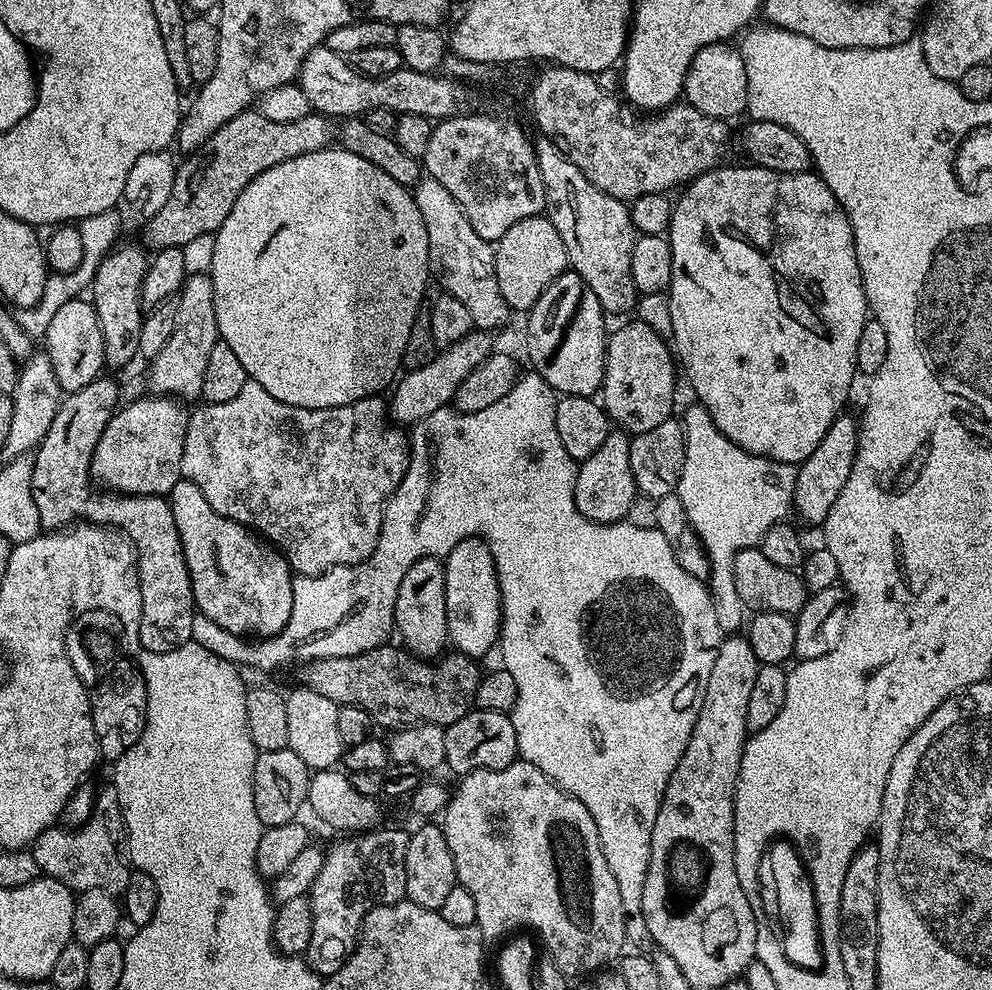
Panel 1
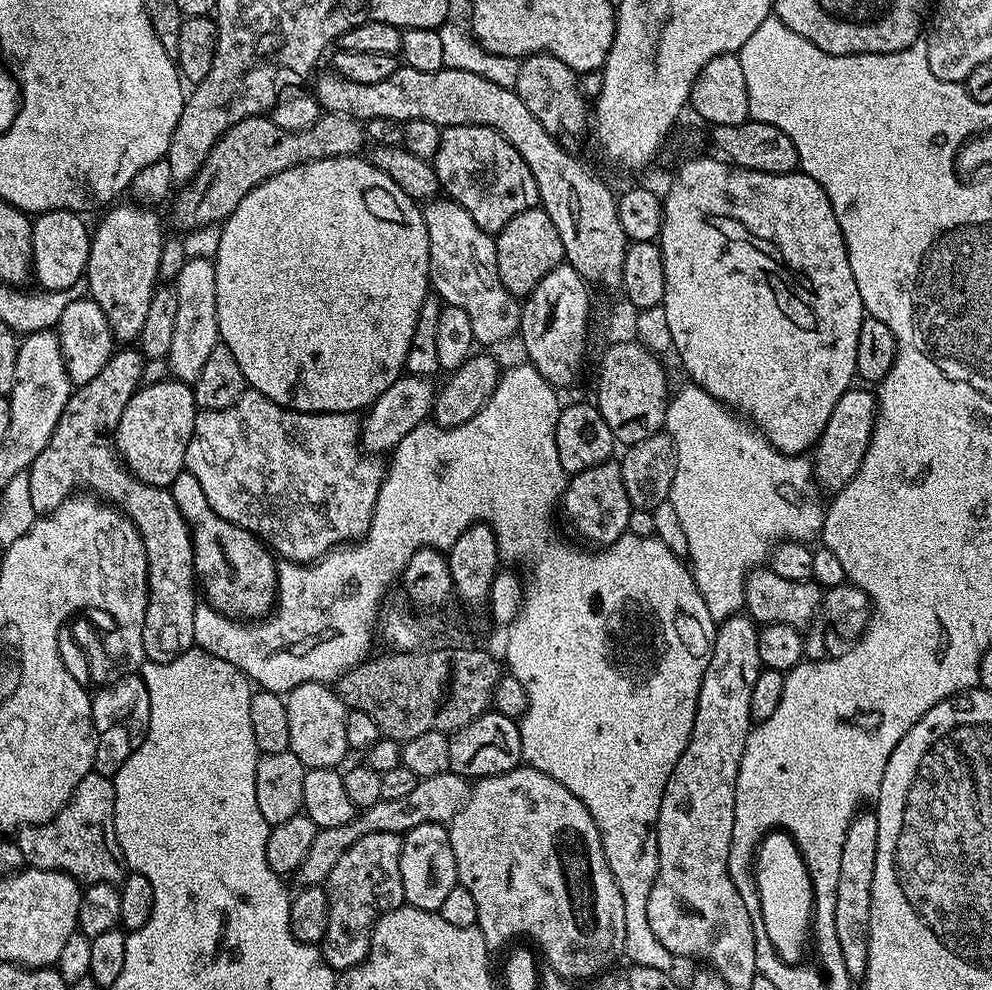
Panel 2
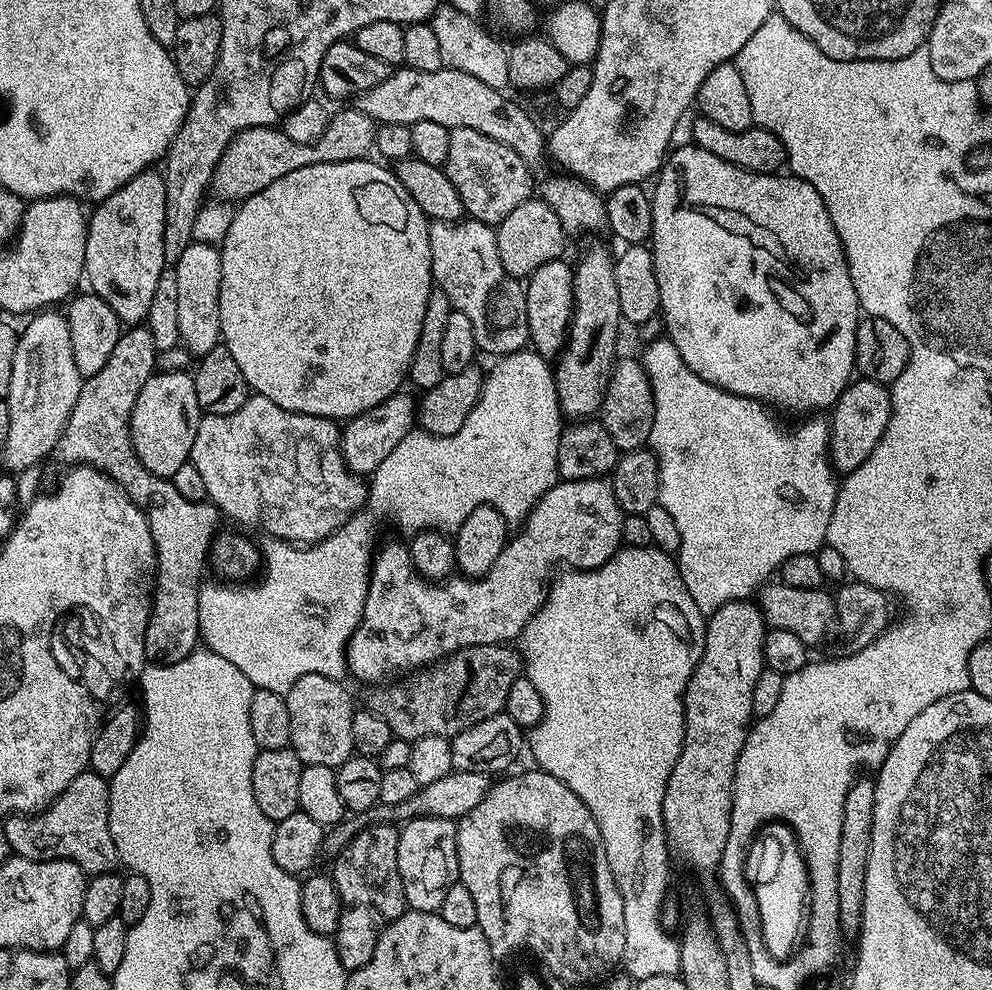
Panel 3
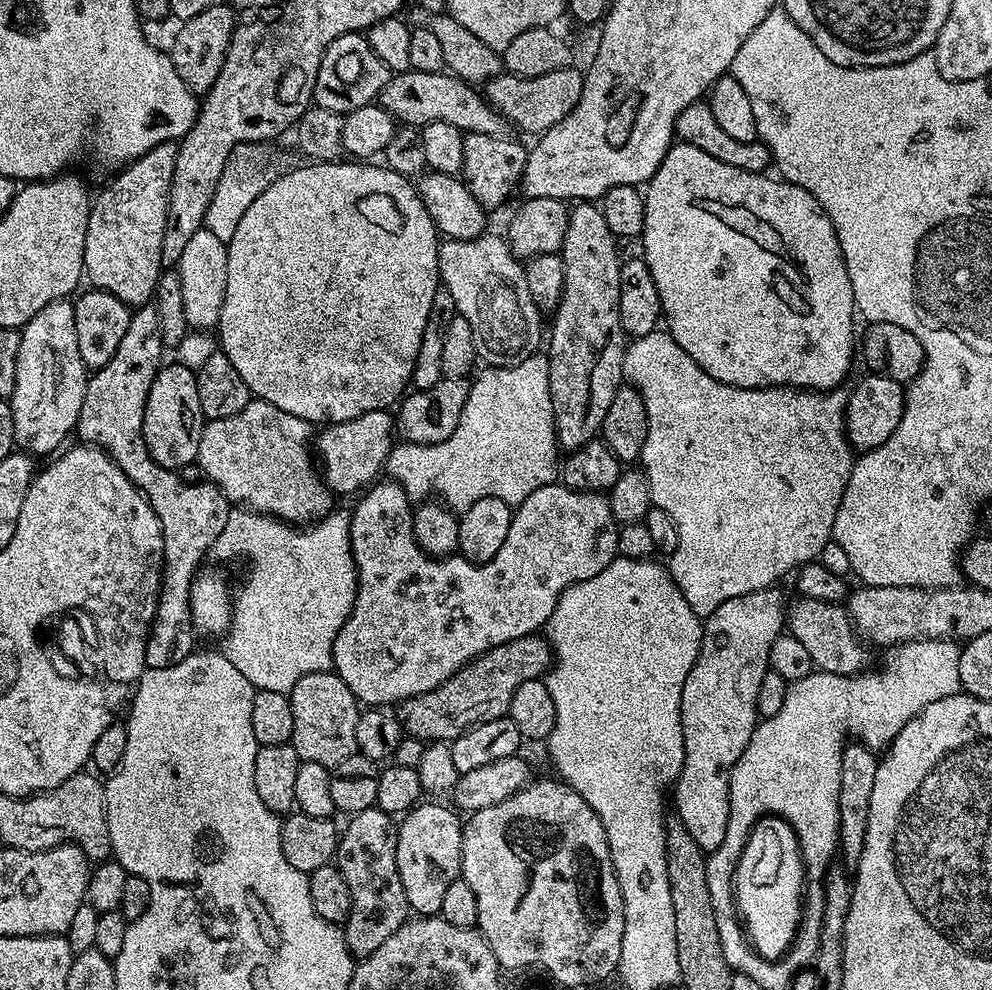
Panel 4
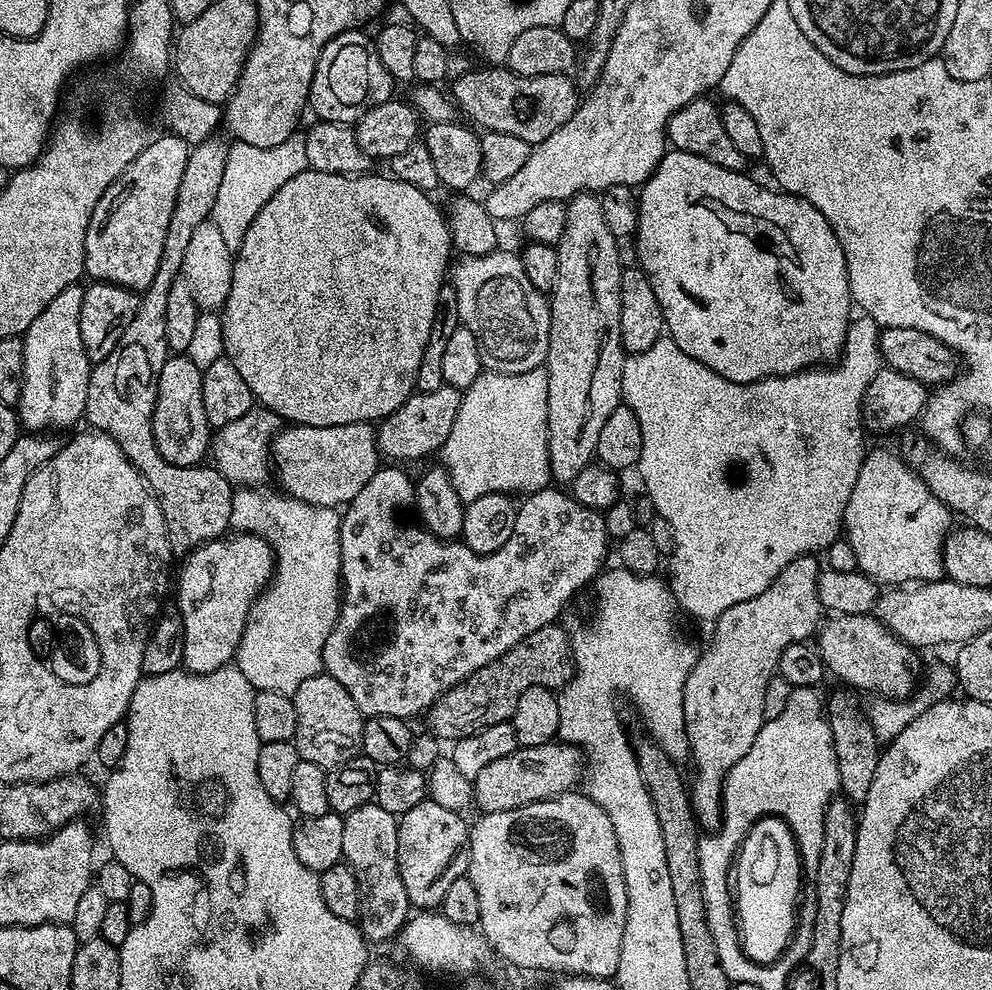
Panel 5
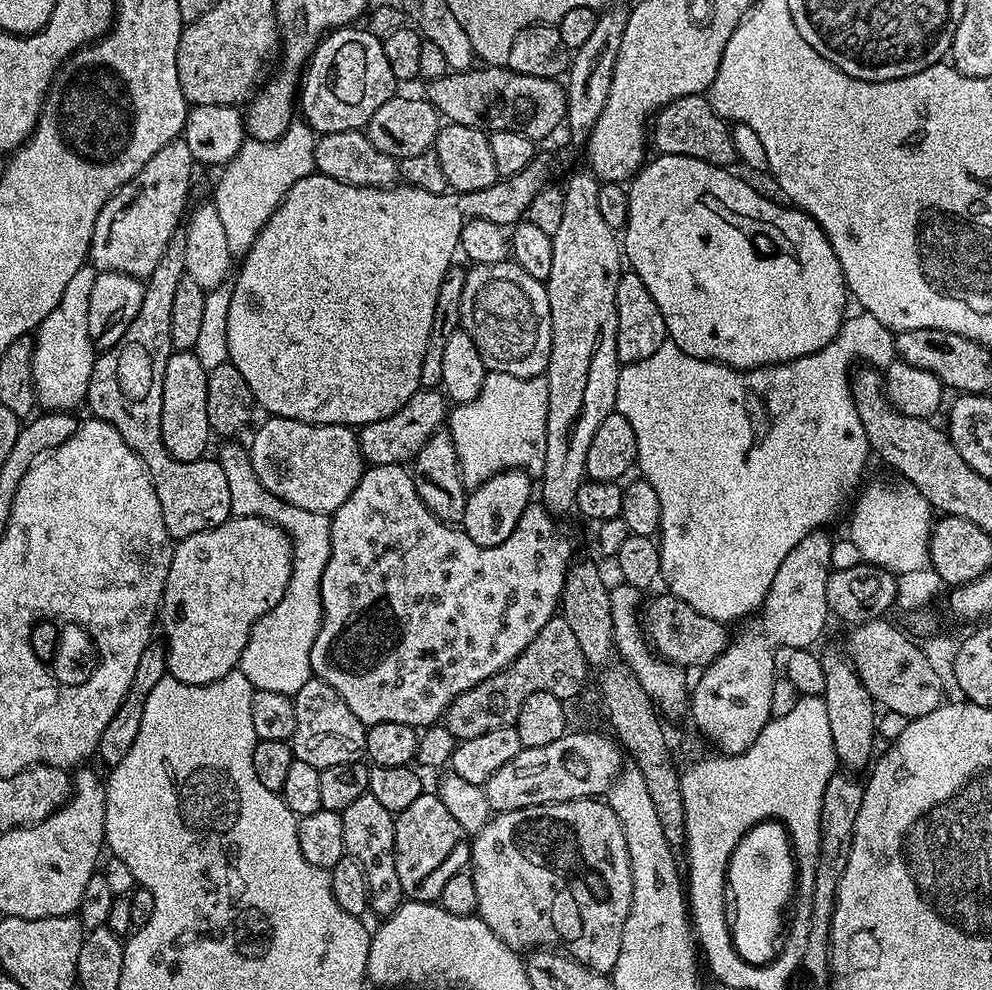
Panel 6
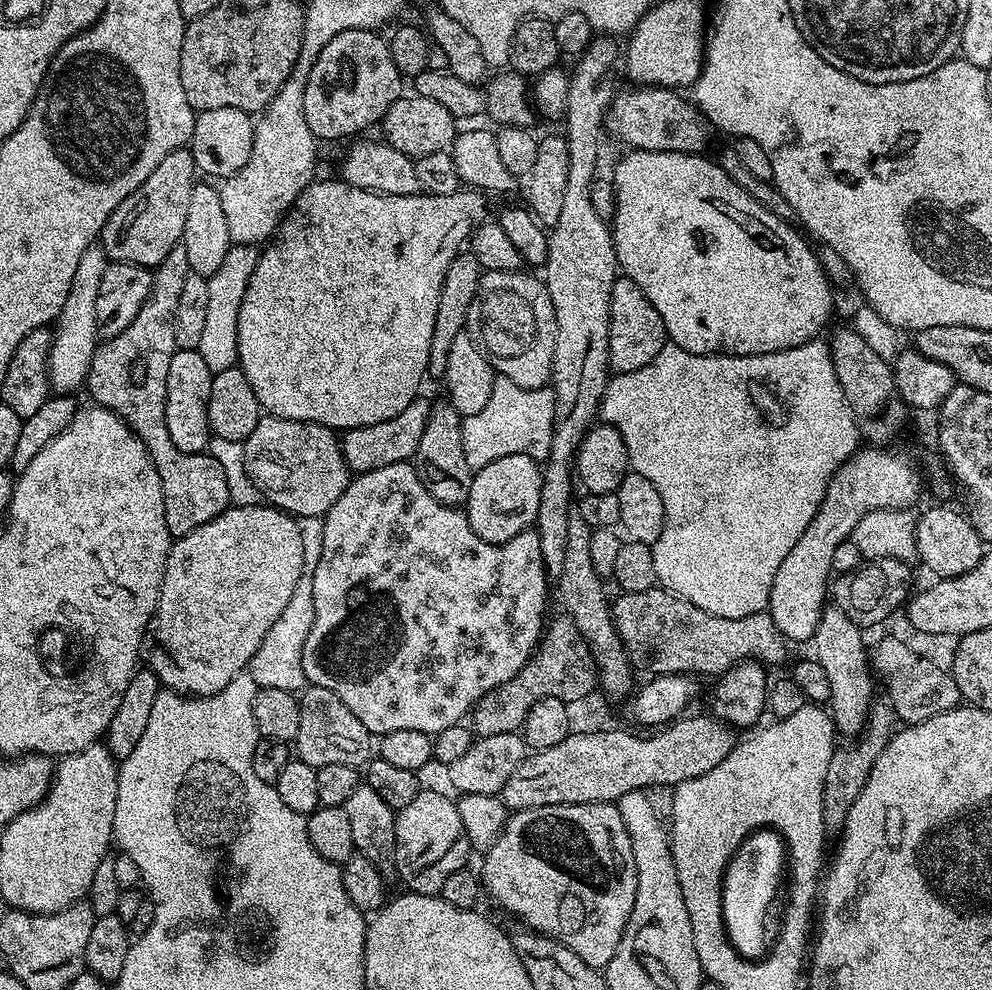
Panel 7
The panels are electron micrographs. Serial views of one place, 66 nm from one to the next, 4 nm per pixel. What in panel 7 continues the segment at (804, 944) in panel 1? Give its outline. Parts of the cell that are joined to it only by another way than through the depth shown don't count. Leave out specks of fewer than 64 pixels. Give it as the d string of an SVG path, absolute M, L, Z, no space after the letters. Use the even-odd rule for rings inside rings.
M757 829L740 844L724 875L723 918L728 941L744 959L761 959L768 948L764 918L786 872L786 845L773 829Z

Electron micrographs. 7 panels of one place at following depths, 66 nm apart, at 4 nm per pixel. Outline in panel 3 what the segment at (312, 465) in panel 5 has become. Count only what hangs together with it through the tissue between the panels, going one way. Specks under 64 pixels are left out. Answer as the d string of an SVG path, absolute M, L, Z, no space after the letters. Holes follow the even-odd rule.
M407 391L395 392L386 402L358 414L354 419L343 425L340 437L340 452L344 455L344 465L349 472L357 474L371 474L382 466L382 462L406 438L408 432L413 431L418 420L418 400L414 395L407 396Z

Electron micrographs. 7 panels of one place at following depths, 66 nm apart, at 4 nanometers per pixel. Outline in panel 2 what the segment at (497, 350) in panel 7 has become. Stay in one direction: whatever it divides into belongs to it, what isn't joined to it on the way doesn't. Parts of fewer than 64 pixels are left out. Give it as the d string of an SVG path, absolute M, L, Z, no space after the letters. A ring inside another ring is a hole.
M437 198L423 205L426 234L430 242L430 266L428 279L430 288L447 306L458 306L458 310L470 318L476 344L500 344L515 337L520 331L521 301L506 286L498 274L496 241L483 232L452 200Z

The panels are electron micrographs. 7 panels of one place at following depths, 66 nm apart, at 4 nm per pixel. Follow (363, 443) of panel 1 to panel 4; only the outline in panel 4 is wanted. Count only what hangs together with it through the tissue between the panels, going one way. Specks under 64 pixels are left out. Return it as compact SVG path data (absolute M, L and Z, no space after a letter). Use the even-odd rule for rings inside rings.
M252 398L238 414L205 423L196 464L207 483L218 486L233 505L276 516L293 526L307 526L323 521L333 511L334 499L314 463L313 452L313 425L270 402Z

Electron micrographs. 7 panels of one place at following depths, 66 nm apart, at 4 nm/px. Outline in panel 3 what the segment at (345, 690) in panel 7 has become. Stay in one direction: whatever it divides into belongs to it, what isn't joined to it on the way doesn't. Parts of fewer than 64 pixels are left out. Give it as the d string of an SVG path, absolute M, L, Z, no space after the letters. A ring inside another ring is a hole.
M595 476L589 480L560 480L553 488L546 490L546 494L542 494L540 501L533 506L532 513L522 521L521 528L524 529L517 536L515 533L508 543L504 545L502 554L498 554L498 562L494 562L494 566L490 566L490 570L484 576L475 578L456 574L443 582L426 580L424 577L416 575L412 567L412 554L407 543L386 545L381 552L379 549L375 553L372 561L372 573L368 576L368 589L366 590L366 606L362 606L362 618L348 643L348 651L346 653L348 672L351 675L356 675L362 683L368 684L367 686L380 686L393 678L399 677L401 674L411 674L419 669L427 668L435 664L436 661L444 659L452 652L457 652L460 648L469 648L479 644L507 645L509 642L515 641L530 622L530 618L534 618L534 614L544 605L550 587L550 577L553 575L552 567L555 564L565 564L563 567L568 570L587 570L605 564L621 547L622 526L624 525L625 515L625 512L620 509L618 498L615 497L611 483L607 479Z

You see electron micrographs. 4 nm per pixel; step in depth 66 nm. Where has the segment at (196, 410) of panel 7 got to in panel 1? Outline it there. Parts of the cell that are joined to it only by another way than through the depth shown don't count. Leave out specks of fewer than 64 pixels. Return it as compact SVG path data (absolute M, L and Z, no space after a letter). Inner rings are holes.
M145 394L138 400L130 400L123 406L117 407L110 422L106 422L102 430L102 438L98 438L98 446L94 446L93 481L101 489L125 496L167 497L174 484L182 478L180 475L182 446L186 446L186 426L189 415L189 409L179 399L155 394Z

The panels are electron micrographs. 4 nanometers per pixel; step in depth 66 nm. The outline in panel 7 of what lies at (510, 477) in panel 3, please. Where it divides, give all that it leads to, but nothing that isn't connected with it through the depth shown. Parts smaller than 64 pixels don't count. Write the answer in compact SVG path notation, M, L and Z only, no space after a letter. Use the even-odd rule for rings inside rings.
M497 375L486 406L478 410L478 414L463 417L462 450L468 455L468 463L473 466L489 464L494 458L506 458L506 454L526 454L537 462L547 461L555 413L556 396L551 387L527 388Z

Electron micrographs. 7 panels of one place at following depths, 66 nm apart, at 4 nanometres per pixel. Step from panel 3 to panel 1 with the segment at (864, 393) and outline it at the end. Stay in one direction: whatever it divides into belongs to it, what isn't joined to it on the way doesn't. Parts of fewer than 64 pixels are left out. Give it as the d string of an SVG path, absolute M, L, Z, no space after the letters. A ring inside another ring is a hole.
M841 414L834 418L830 430L826 430L822 442L818 442L814 449L814 454L810 454L810 458L802 461L796 469L792 507L795 515L800 515L808 524L823 525L826 514L830 514L830 506L834 506L838 494L842 494L842 486L846 486L846 478L850 478L850 470L854 466L858 450L860 425L855 415L848 415Z

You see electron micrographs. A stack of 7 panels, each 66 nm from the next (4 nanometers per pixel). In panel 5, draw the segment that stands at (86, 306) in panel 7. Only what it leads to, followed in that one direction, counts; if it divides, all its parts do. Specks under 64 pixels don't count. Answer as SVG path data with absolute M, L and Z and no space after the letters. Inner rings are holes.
M75 284L62 290L22 334L23 382L16 405L21 427L28 432L64 428L84 415L92 361L86 354L79 329L84 288Z

